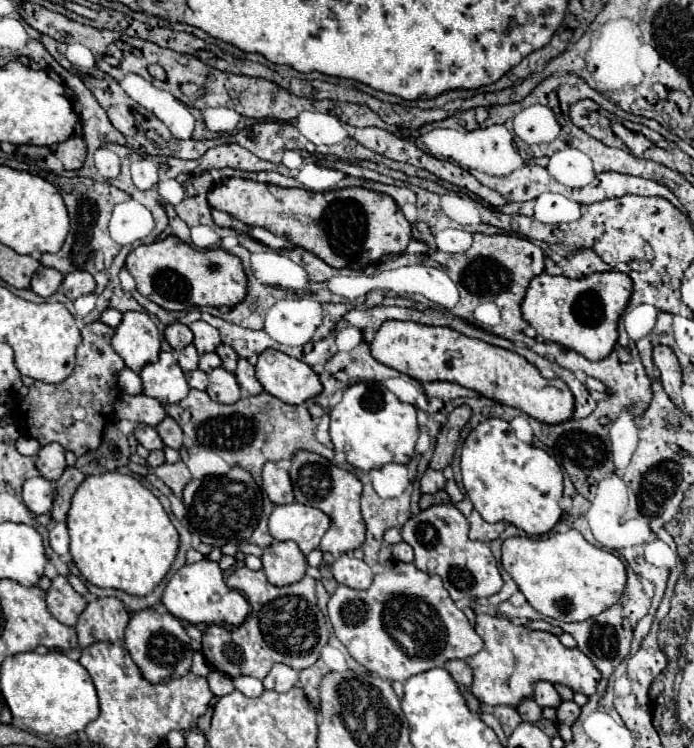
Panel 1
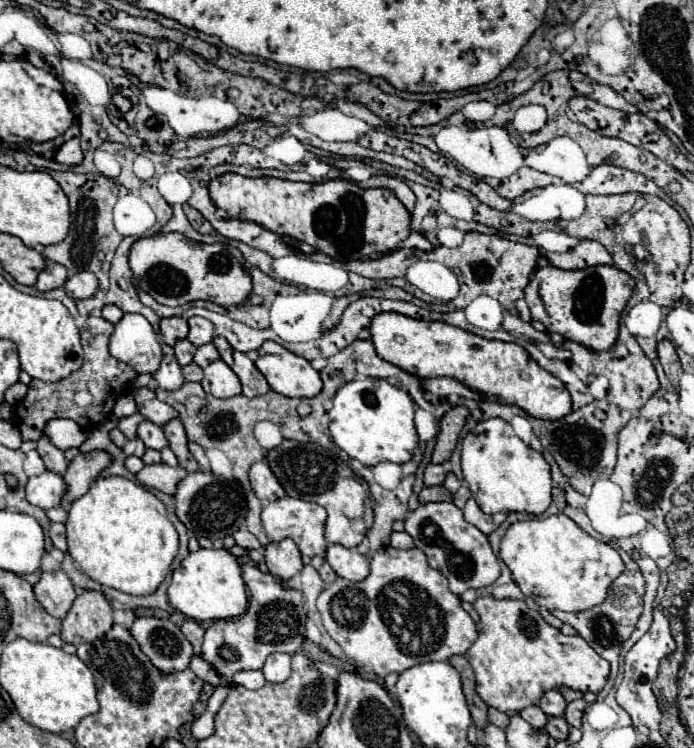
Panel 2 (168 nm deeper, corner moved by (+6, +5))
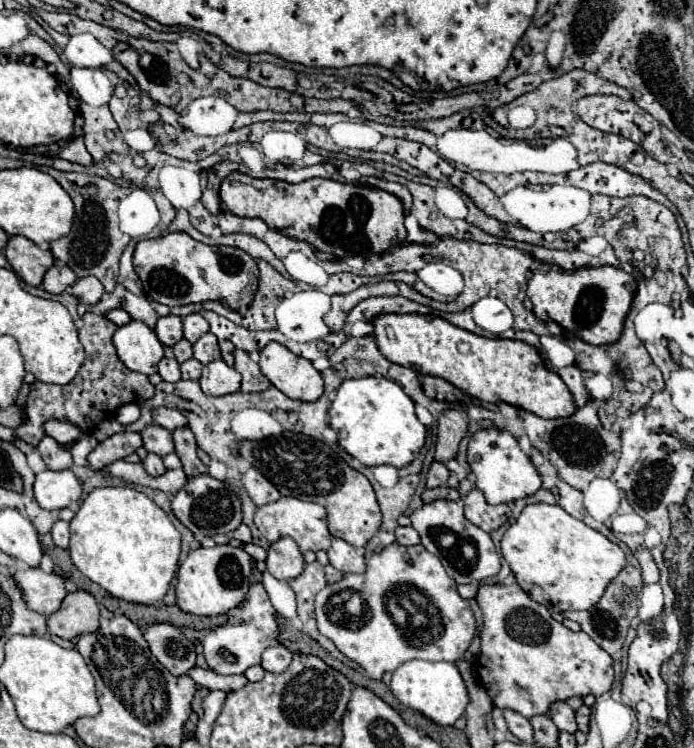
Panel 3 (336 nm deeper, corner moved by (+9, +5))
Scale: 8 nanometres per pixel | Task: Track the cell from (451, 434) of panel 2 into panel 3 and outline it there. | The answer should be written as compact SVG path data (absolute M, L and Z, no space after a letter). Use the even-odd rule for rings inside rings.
M446 410L438 416L436 460L448 462L456 456L460 440L468 432L468 414L464 410Z

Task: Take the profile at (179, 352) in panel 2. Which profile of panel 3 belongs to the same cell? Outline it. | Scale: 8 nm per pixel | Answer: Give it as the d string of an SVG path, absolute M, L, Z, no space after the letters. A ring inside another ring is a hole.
M182 338L176 346L174 346L174 356L176 356L176 360L182 364L182 362L186 362L186 360L190 360L192 358L192 344L186 340L186 338Z

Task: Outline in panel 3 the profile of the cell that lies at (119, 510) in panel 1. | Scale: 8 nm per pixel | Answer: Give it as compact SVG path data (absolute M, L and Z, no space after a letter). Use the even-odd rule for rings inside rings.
M104 486L94 488L70 520L68 550L74 566L112 596L138 604L156 604L176 576L180 532L146 494L130 486Z

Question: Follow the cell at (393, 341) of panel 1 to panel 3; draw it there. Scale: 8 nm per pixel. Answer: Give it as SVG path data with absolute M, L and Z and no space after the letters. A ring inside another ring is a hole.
M380 314L372 324L378 350L394 364L412 368L418 374L440 376L478 400L506 402L540 418L566 418L576 412L574 398L562 378L550 372L538 350L526 342L476 336L438 316L422 314ZM460 344L468 344L468 350L462 352Z

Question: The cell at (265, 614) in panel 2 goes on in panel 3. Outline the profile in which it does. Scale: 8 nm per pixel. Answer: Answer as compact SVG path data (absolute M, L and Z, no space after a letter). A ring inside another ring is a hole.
M252 582L244 606L230 610L226 624L210 630L202 640L204 658L210 670L214 670L216 674L244 674L250 666L260 664L260 656L268 646L278 644L278 634L278 616L274 606L270 604L268 592L260 582Z

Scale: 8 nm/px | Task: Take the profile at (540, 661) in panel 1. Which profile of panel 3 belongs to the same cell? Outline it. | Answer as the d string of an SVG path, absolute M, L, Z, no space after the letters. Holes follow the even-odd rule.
M482 584L476 602L484 614L484 626L480 630L480 654L476 658L476 670L486 688L492 704L500 710L514 710L524 718L546 714L548 704L554 700L568 700L570 696L602 696L610 690L614 680L612 658L584 632L572 632L556 622L550 612L534 602L518 584Z

